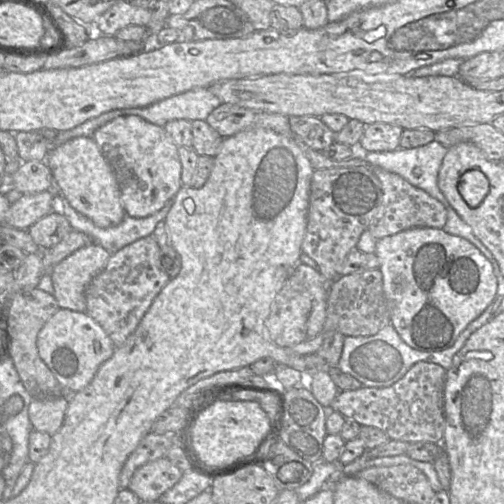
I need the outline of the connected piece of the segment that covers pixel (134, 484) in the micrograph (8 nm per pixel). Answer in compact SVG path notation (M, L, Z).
M161 457L139 467L134 472L128 489L134 492L140 501L158 501L163 493L181 479L182 474L167 457Z

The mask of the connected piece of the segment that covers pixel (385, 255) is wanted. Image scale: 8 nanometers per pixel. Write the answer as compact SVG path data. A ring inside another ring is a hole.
M411 228L377 240L375 254L382 273L390 324L401 339L419 351L451 347L462 331L494 300L498 281L491 262L468 240L438 228Z

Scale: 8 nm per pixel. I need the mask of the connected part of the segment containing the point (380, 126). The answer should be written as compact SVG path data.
M384 122L366 125L358 149L369 152L394 151L400 148L403 130L400 126Z

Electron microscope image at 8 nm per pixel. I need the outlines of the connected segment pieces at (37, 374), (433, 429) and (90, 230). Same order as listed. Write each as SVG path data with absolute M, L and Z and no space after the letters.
M38 287L18 291L11 296L6 305L3 320L3 353L11 357L24 387L33 398L57 397L65 394L64 388L40 358L37 348L38 333L59 308L55 297Z
M419 361L389 387L361 387L357 390L339 391L329 410L352 418L361 426L376 427L391 440L442 443L445 431L444 387L446 371L441 365Z
M54 178L49 191L54 196L59 195L63 203L63 215L69 221L72 229L87 234L93 243L101 245L110 254L116 253L138 239L152 235L156 225L164 221L173 204L173 199L171 199L158 212L143 218L134 218L125 214L120 224L101 228L70 205Z

